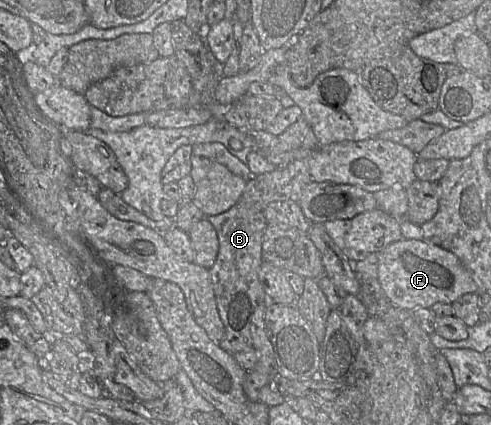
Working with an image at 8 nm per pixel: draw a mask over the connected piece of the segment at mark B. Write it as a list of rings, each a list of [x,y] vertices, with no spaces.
[[[298,158],[274,171],[252,175],[234,206],[218,215],[205,216],[214,226],[219,240],[215,264],[209,269],[217,309],[225,330],[218,344],[232,355],[253,347],[251,315],[260,303],[268,300],[259,280],[263,236],[267,227],[265,209],[274,201],[298,202],[303,189],[311,181],[306,159]]]

